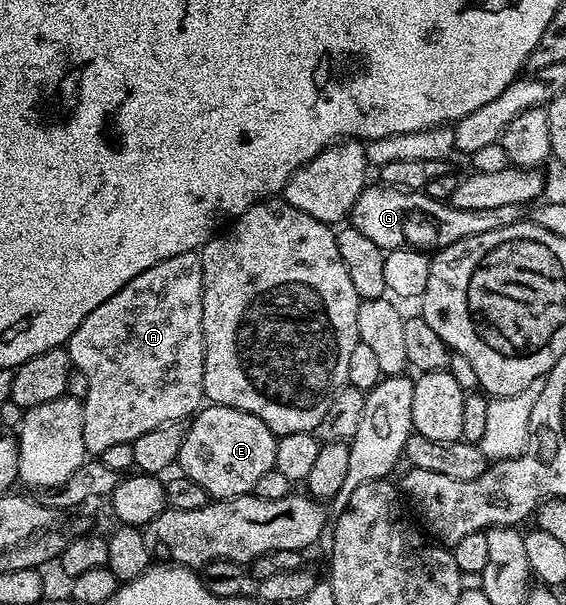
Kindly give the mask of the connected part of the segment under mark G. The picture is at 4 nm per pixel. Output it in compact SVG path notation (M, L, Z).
M367 186L359 194L351 213L351 227L371 238L371 242L385 249L386 253L406 245L433 244L437 248L446 248L463 238L487 234L487 230L522 223L527 216L524 204L495 206L495 210L459 210L451 202L426 196L424 191L407 192L404 188L376 187Z

